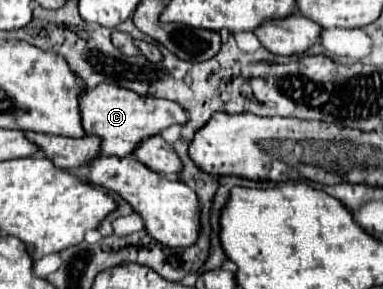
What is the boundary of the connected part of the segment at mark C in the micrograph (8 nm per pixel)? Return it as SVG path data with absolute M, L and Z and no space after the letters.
M97 85L85 87L79 95L81 123L87 135L97 135L101 139L101 155L117 155L127 157L139 145L143 137L157 135L163 127L185 123L187 115L181 105L169 99L155 99L131 93L129 89L119 89L115 85Z

